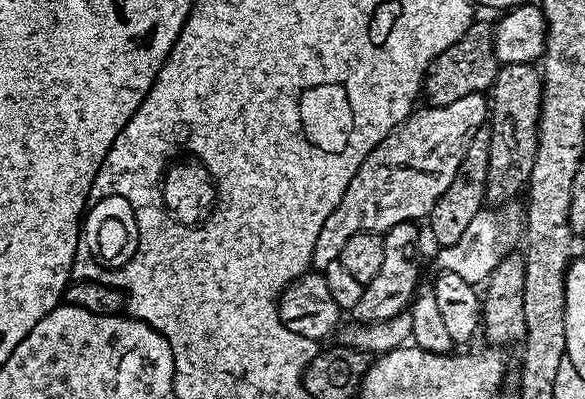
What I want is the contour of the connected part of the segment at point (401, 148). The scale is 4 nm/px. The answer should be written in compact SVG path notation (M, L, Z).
M481 92L464 94L457 102L448 102L448 106L422 106L411 112L405 122L389 132L384 142L371 150L352 182L348 182L344 198L340 198L336 210L328 214L324 226L320 226L320 234L316 234L311 265L325 270L335 263L352 234L385 234L397 224L425 221L440 194L452 186L452 178L456 178L456 170L464 162L470 139L483 131L487 120L488 100Z

